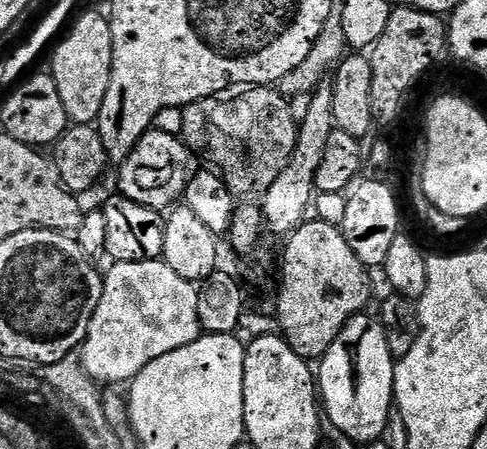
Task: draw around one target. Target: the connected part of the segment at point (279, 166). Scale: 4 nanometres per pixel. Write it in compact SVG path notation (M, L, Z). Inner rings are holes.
M242 87L229 95L205 97L182 109L184 127L180 136L191 154L195 158L203 157L207 161L203 162L221 177L235 198L257 198L265 193L268 187L272 187L272 183L276 183L280 171L288 167L294 154L299 122L289 104L291 105L291 102L274 87Z

